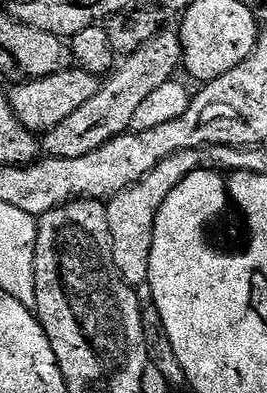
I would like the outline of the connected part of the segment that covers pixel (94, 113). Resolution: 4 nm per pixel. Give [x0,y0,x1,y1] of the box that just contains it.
[42,27,183,159]

